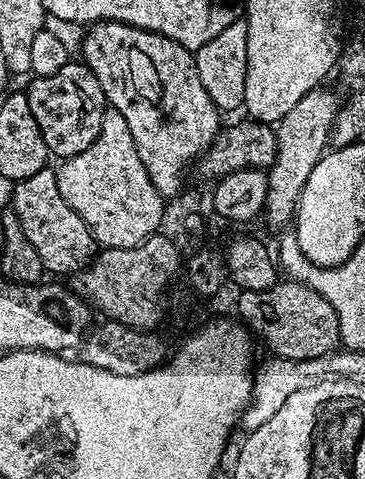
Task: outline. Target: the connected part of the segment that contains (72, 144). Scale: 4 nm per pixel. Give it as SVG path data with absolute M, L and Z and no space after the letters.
M72 59L54 75L33 76L30 81L26 86L30 111L38 123L38 131L42 131L42 139L46 139L49 154L67 159L86 151L98 139L106 108L102 87L88 66Z

